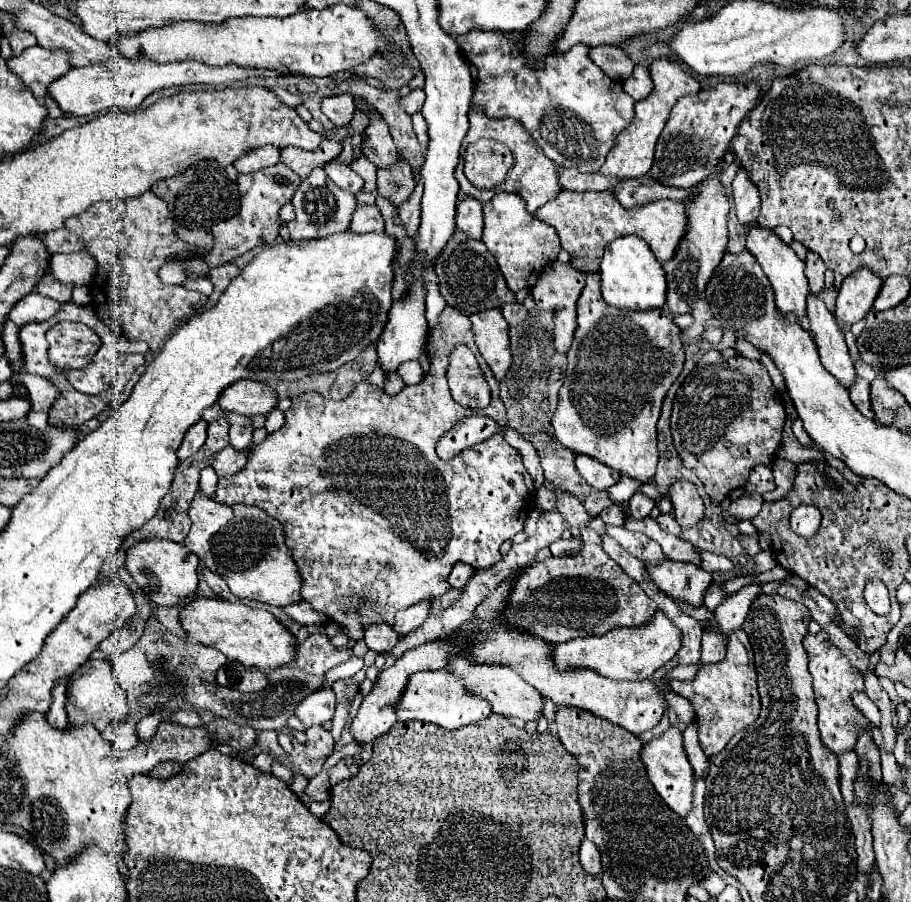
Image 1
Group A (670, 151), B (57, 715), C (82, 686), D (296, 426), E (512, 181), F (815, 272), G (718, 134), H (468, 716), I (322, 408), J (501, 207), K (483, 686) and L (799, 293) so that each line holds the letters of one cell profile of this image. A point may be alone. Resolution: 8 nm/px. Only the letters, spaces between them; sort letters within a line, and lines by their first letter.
A G
B
C
D I
E
F
H
J
K
L

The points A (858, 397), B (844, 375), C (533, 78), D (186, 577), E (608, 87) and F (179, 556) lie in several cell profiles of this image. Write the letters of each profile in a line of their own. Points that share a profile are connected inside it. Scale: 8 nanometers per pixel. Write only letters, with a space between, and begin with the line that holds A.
A
B
C E
D F

